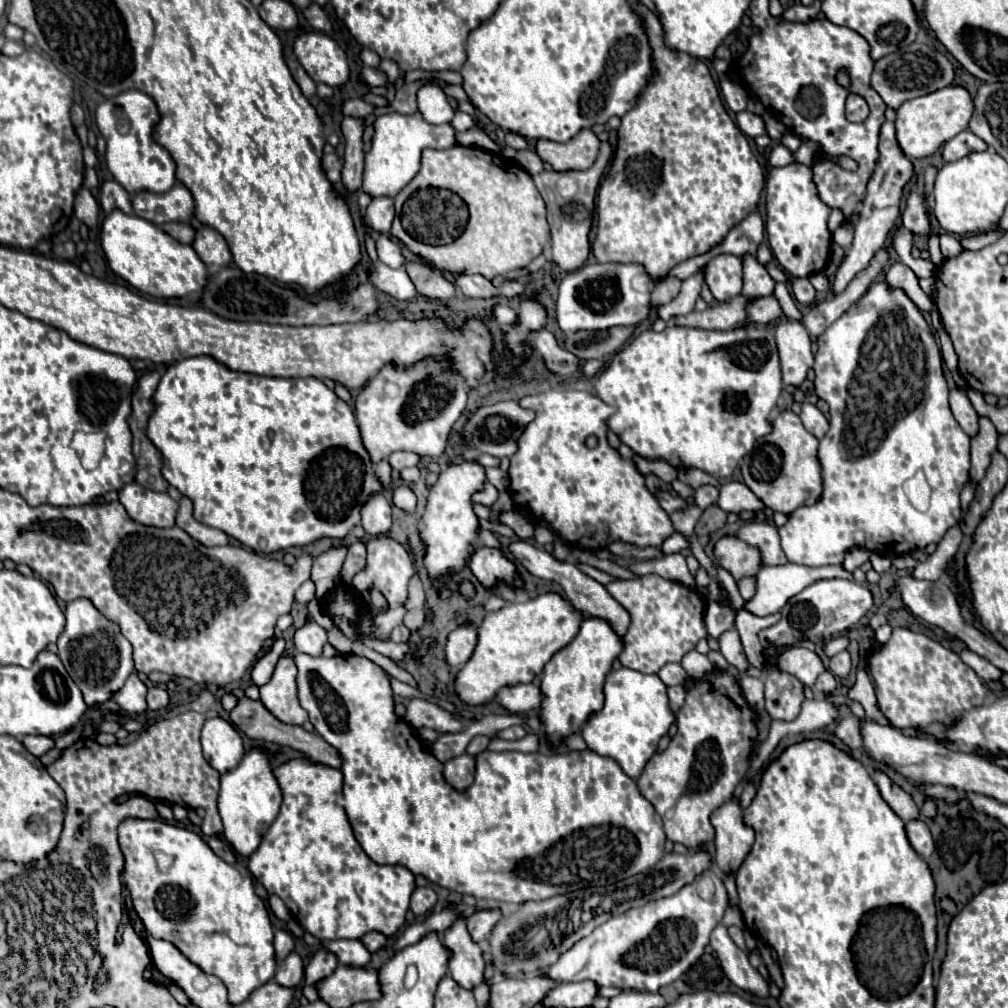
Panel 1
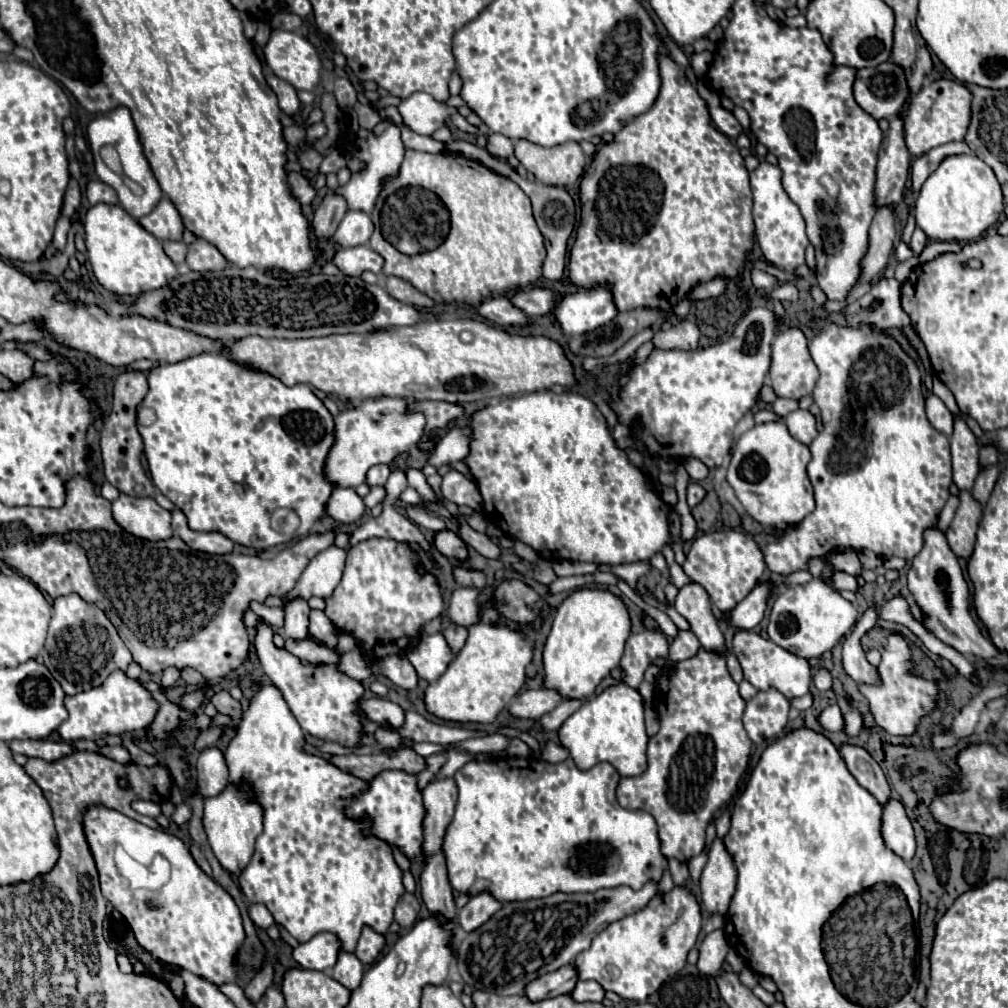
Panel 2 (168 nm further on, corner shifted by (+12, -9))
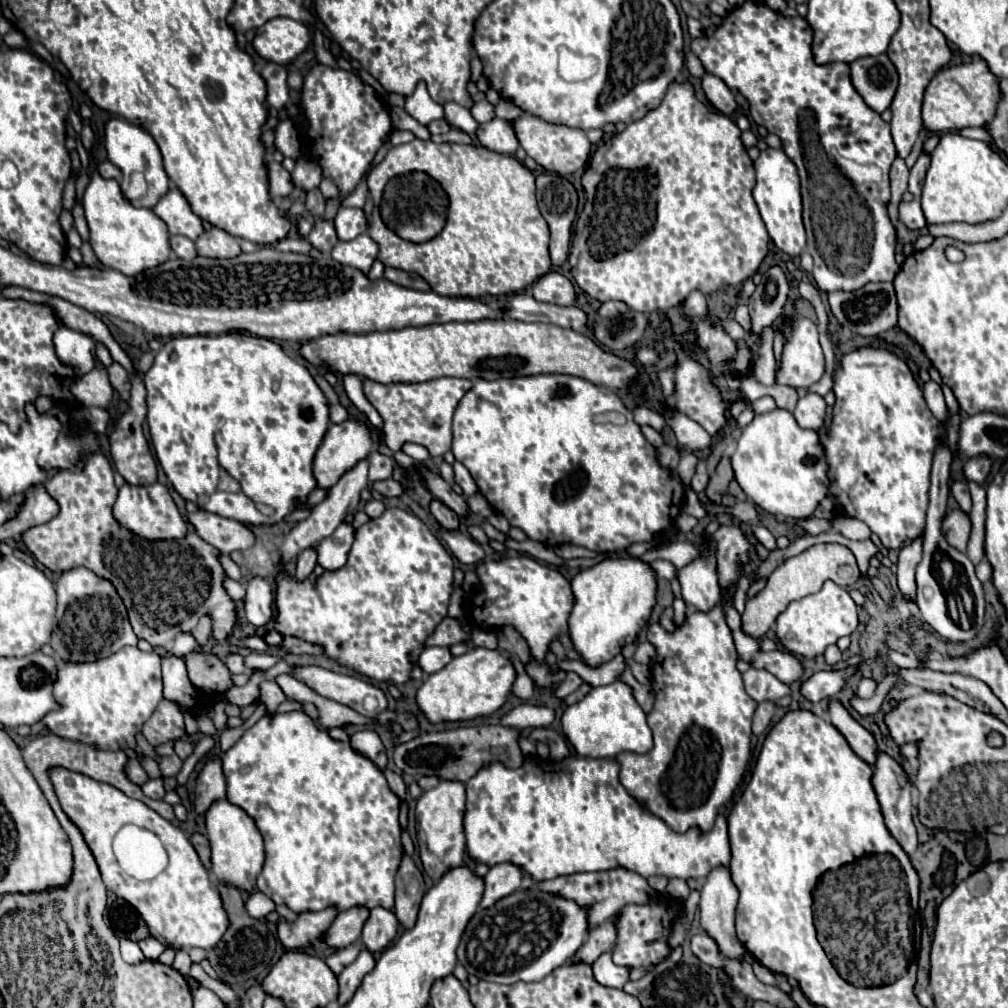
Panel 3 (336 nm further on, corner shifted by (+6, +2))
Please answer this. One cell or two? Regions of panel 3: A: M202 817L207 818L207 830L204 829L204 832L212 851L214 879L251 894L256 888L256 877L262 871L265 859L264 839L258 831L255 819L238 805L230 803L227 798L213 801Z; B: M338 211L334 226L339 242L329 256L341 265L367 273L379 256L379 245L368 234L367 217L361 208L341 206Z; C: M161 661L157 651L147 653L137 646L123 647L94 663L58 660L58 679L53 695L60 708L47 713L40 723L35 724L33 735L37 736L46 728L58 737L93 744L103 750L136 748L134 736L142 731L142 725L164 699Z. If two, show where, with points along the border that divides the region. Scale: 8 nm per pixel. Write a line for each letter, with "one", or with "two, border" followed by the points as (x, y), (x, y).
A: one
B: two, border (367, 232), (361, 232), (350, 240), (339, 240)
C: one

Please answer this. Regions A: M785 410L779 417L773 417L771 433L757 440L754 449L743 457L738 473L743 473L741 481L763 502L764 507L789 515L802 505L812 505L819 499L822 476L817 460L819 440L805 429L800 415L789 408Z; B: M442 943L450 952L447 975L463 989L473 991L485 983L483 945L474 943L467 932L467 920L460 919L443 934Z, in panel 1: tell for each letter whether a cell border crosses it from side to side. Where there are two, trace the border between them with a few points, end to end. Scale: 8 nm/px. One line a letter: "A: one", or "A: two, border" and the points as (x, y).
A: one
B: one

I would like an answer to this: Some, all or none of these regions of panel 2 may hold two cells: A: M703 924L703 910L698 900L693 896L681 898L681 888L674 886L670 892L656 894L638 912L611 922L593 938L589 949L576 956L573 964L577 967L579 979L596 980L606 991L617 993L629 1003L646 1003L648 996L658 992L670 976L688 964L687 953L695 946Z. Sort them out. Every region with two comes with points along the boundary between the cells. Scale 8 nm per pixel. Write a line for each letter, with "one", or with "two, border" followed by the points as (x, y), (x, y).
A: one

